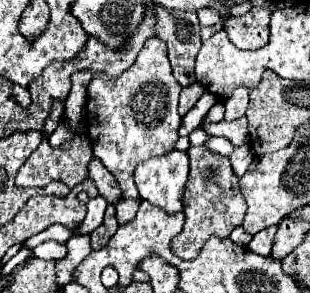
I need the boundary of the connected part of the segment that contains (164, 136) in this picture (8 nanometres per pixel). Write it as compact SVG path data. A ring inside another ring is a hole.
M159 37L147 39L143 49L137 55L137 61L133 63L133 67L127 69L125 73L121 73L119 77L111 79L105 73L97 73L93 77L93 81L89 83L89 87L87 87L87 115L91 117L91 121L87 121L87 133L91 137L95 157L113 173L113 177L117 179L117 183L123 191L123 199L139 199L139 193L137 193L137 187L133 181L135 167L139 163L143 163L145 159L165 155L173 149L173 143L179 137L177 127L181 125L181 117L177 113L179 93L181 93L181 87L171 73L165 41L161 41Z

